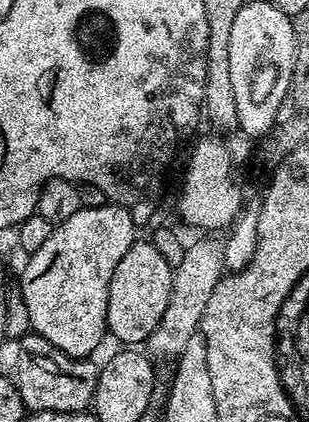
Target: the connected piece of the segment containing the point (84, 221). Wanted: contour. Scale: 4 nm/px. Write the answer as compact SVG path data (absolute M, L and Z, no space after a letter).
M109 202L97 208L80 207L60 224L55 225L42 245L42 250L27 257L28 265L24 268L24 277L20 280L18 291L24 297L26 310L30 310L32 332L42 339L49 340L57 353L65 352L68 356L88 356L106 337L108 326L108 287L110 278L122 262L122 254L130 250L137 239L132 213L121 208L115 202Z

